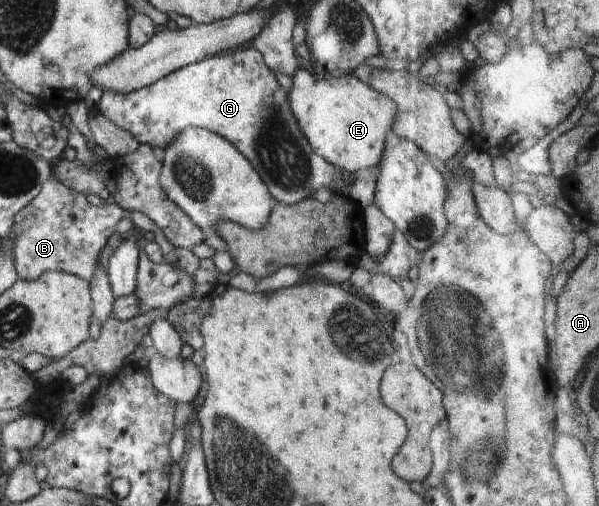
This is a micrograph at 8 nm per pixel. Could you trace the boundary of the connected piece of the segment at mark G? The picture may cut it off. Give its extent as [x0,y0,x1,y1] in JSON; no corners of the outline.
[97,49,351,205]

